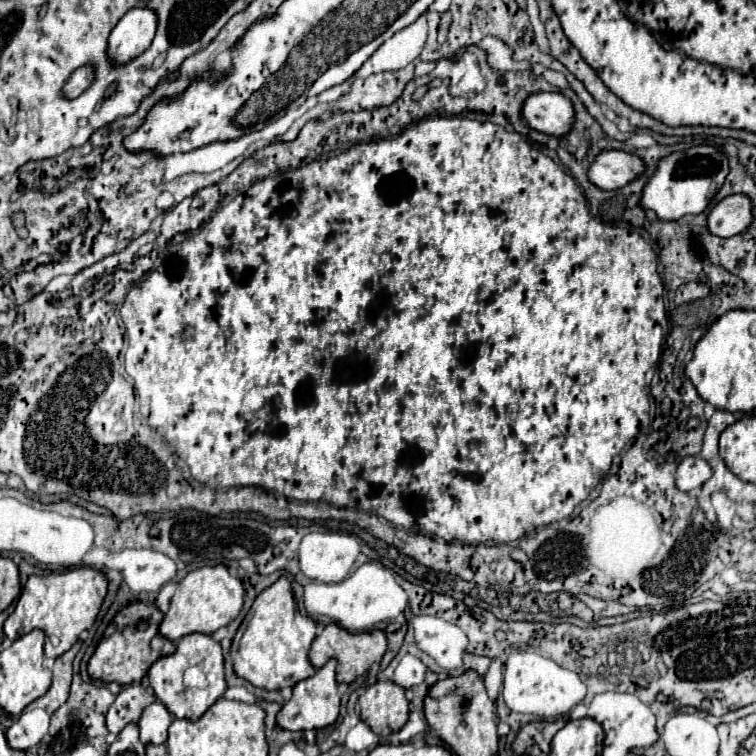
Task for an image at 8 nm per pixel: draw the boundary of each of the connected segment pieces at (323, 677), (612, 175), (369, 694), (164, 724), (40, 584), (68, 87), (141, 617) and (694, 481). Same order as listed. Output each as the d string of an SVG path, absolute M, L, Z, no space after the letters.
M332 659L322 669L318 669L314 677L308 677L308 679L294 685L292 699L288 703L284 703L284 707L276 715L276 723L280 729L286 729L286 731L324 729L338 719L340 695L338 695L338 683L334 679L334 669L336 669L336 663Z
M602 151L588 169L588 179L598 189L610 191L628 185L644 171L640 157L626 151Z
M378 681L358 697L360 719L380 737L388 737L408 721L404 689L392 681Z
M154 701L152 705L148 705L138 721L140 727L140 741L144 745L154 743L154 745L162 745L168 739L168 727L174 721L172 713L160 703Z
M90 567L68 569L64 573L50 573L46 577L30 575L24 591L16 603L16 609L4 623L4 635L14 641L32 629L42 629L46 635L46 657L60 657L80 637L84 629L90 629L106 597L106 577L96 575Z
M80 67L70 75L68 83L62 87L62 95L66 99L74 99L88 87L88 83L92 83L92 71L88 71L88 67Z
M138 601L138 603L126 605L104 631L102 641L88 663L88 675L104 683L116 681L120 685L142 681L142 677L148 673L154 661L158 661L160 657L172 655L176 651L174 643L158 633L160 623L162 623L162 613L154 603Z
M694 455L694 457L682 459L682 463L678 465L676 487L688 493L692 489L702 487L710 477L712 477L712 467L700 455Z

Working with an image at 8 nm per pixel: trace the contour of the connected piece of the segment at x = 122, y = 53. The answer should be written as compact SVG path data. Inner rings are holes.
M148 9L128 11L108 37L108 57L114 65L124 65L148 49L156 35L156 15Z

